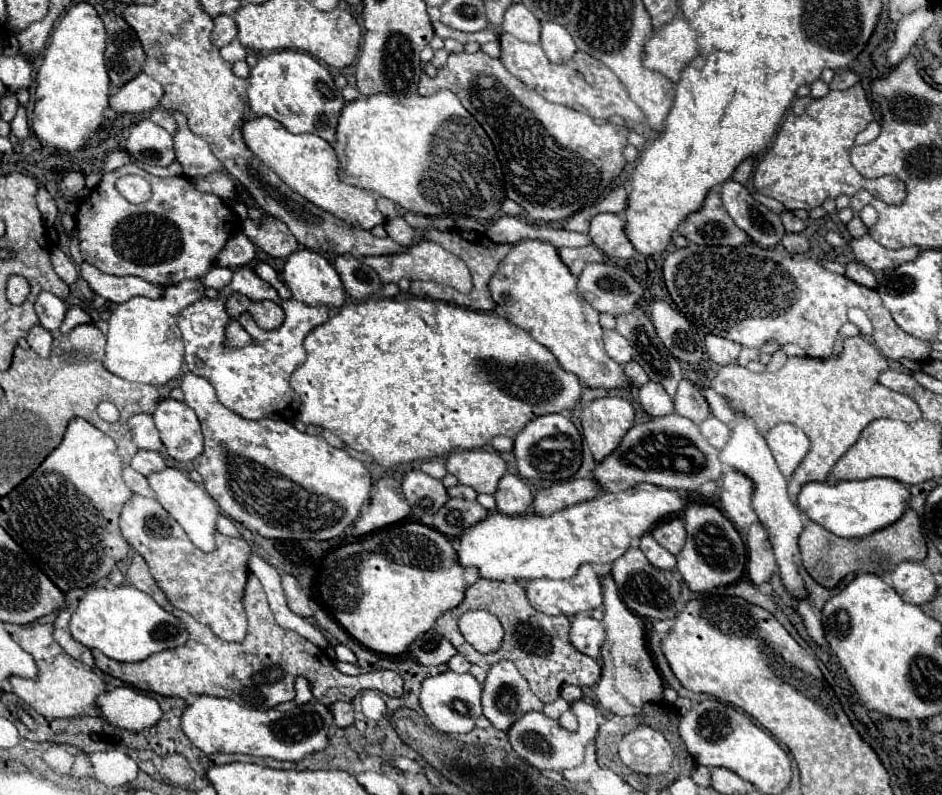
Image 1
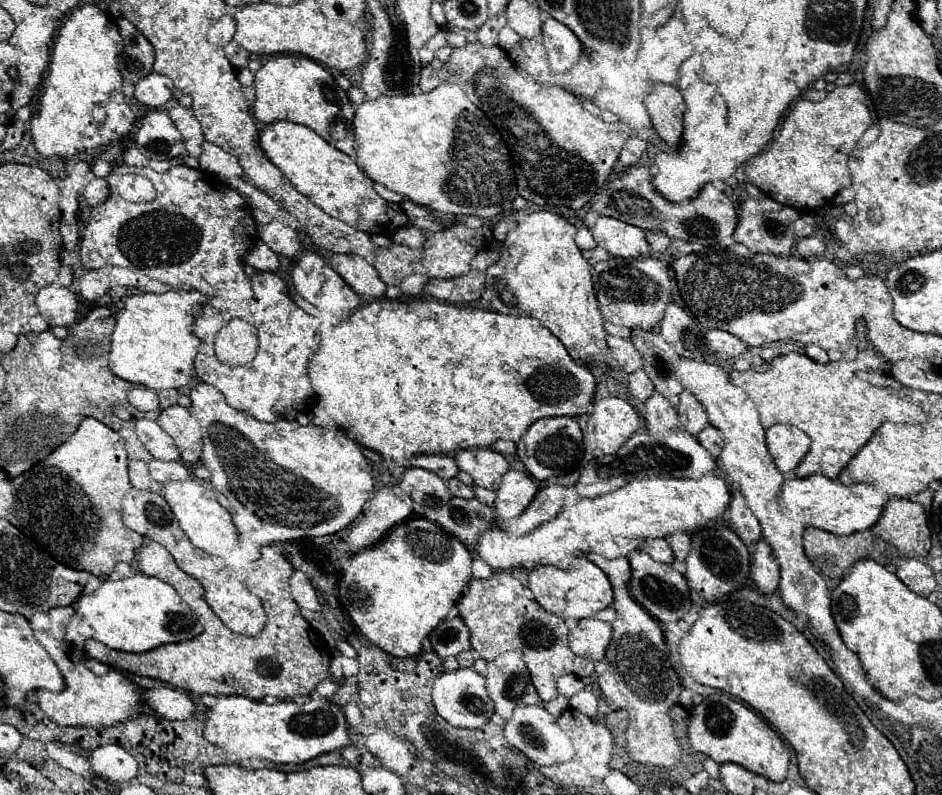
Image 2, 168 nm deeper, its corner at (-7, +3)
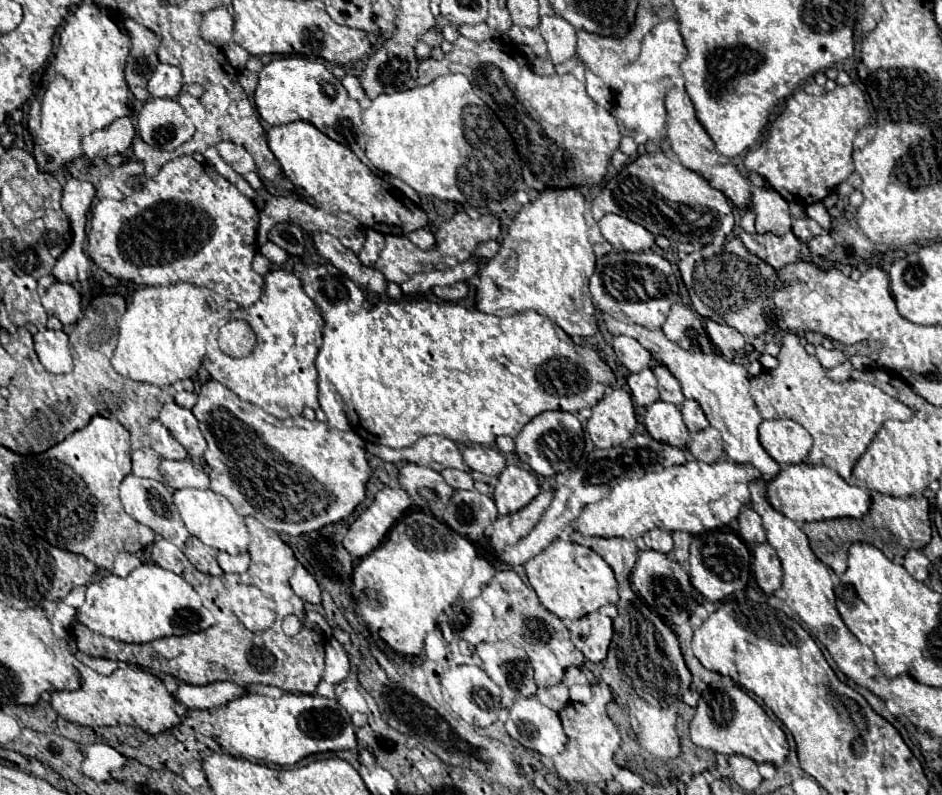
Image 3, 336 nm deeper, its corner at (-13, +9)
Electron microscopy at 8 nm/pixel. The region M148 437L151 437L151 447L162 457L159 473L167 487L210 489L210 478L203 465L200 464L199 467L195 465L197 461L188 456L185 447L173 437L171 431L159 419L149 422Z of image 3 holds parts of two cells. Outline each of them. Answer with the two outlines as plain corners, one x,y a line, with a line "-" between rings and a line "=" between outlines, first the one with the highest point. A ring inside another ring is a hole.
153,419
149,422
148,437
151,437
151,447
162,459
183,460
189,458
185,447
173,437
171,431
159,419
=
190,457
183,460
161,458
159,473
162,475
162,482
171,489
210,489
208,473
205,472
203,465
197,467
195,463
197,461

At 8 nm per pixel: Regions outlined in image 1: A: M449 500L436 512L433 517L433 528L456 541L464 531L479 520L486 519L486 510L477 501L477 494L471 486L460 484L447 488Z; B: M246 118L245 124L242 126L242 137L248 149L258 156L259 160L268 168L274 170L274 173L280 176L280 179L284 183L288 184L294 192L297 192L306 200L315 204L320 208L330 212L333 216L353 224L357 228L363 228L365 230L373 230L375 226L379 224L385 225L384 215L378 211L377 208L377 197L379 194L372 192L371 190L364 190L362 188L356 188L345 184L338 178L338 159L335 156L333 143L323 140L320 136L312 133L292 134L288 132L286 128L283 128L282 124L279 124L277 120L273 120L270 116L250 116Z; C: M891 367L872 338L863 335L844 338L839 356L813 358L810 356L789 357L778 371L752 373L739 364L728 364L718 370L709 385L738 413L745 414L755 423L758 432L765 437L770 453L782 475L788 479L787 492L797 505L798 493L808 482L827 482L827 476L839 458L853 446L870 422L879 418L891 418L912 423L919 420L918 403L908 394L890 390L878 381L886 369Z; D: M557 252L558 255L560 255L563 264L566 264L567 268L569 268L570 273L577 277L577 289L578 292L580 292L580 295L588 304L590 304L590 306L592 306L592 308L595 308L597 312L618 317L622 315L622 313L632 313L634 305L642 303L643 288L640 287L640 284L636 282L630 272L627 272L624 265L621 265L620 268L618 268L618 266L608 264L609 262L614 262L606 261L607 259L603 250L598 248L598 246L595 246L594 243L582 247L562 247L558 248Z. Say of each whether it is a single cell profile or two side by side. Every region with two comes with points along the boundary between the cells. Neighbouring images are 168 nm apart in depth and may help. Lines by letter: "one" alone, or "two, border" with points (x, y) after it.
A: two, border (449, 497), (463, 499), (476, 501)
B: one
C: two, border (765, 436), (774, 425), (786, 421), (796, 424), (809, 439), (809, 450), (789, 479)
D: two, border (606, 261), (589, 262), (577, 276)

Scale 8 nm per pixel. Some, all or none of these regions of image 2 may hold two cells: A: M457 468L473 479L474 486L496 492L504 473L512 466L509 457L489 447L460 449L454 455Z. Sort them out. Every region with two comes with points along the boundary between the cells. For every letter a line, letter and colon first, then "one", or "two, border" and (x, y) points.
A: one

